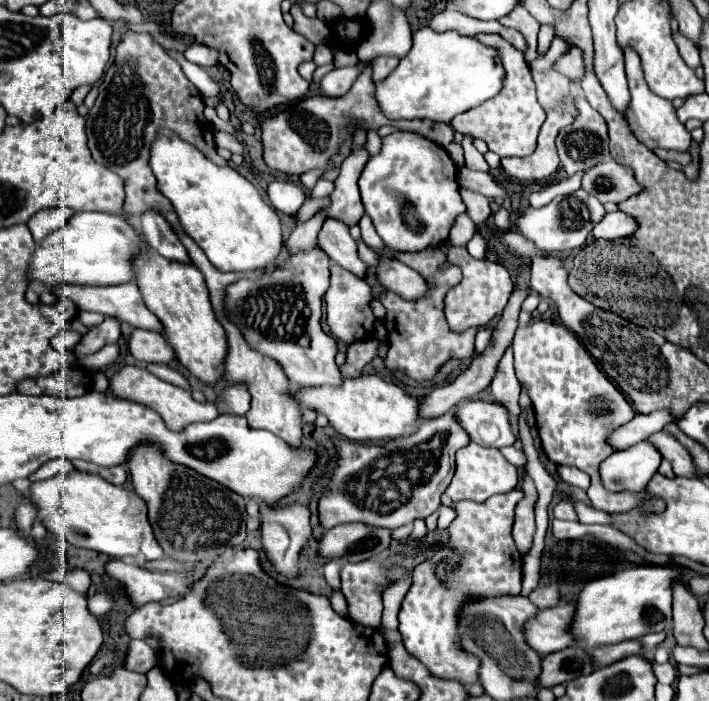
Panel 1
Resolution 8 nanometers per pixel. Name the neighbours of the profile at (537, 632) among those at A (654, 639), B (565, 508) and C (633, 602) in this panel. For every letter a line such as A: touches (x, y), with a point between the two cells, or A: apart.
A: apart
B: apart
C: touches (572, 622)

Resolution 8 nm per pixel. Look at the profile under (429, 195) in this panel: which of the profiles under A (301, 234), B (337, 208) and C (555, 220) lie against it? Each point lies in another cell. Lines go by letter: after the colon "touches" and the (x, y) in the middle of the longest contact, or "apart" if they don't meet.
A: apart
B: touches (358, 186)
C: apart

